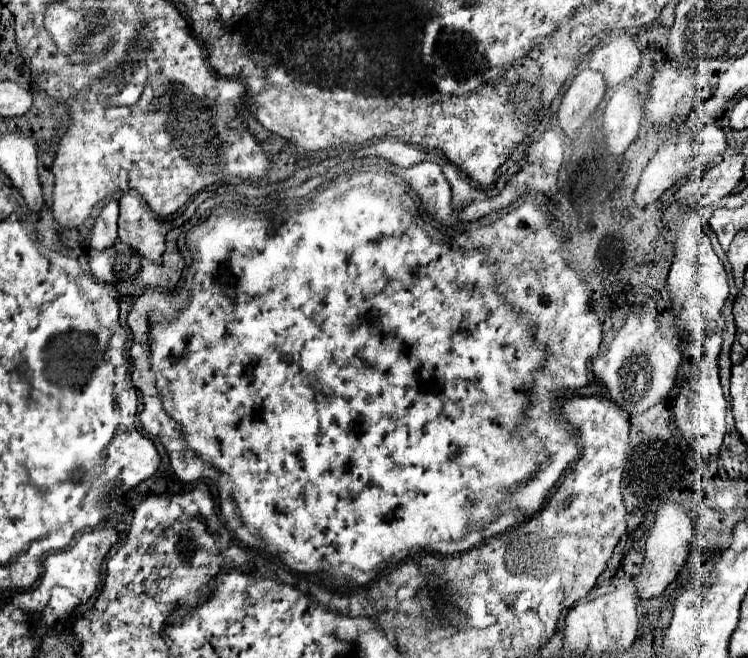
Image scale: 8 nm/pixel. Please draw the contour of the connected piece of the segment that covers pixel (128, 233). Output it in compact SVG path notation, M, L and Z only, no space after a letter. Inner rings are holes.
M135 192L119 198L119 240L137 248L141 256L161 262L165 252L165 236L173 226L157 218L147 202Z

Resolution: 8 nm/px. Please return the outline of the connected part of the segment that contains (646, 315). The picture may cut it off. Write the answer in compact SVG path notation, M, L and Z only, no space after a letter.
M643 310L629 314L609 348L593 358L593 374L605 384L611 400L629 414L649 410L667 398L675 386L679 368L679 336L673 330L671 316L663 310Z

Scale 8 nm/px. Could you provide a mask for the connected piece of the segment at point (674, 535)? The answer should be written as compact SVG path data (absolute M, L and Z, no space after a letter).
M667 504L659 508L655 514L655 524L651 528L647 548L645 548L645 560L641 566L641 574L637 578L637 596L641 600L651 600L657 598L679 574L683 568L687 554L689 554L689 544L693 538L693 520L689 516L689 510L679 506L679 504Z

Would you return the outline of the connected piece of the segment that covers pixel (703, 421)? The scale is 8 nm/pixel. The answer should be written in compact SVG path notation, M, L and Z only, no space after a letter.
M711 334L703 342L703 356L693 360L685 360L683 368L687 368L687 382L683 384L679 396L675 398L673 416L677 430L687 440L687 444L693 448L697 456L703 460L709 460L719 454L719 448L725 438L725 414L727 414L727 400L723 396L721 384L719 384L719 372L717 372L717 354L721 350L721 338L717 334Z

